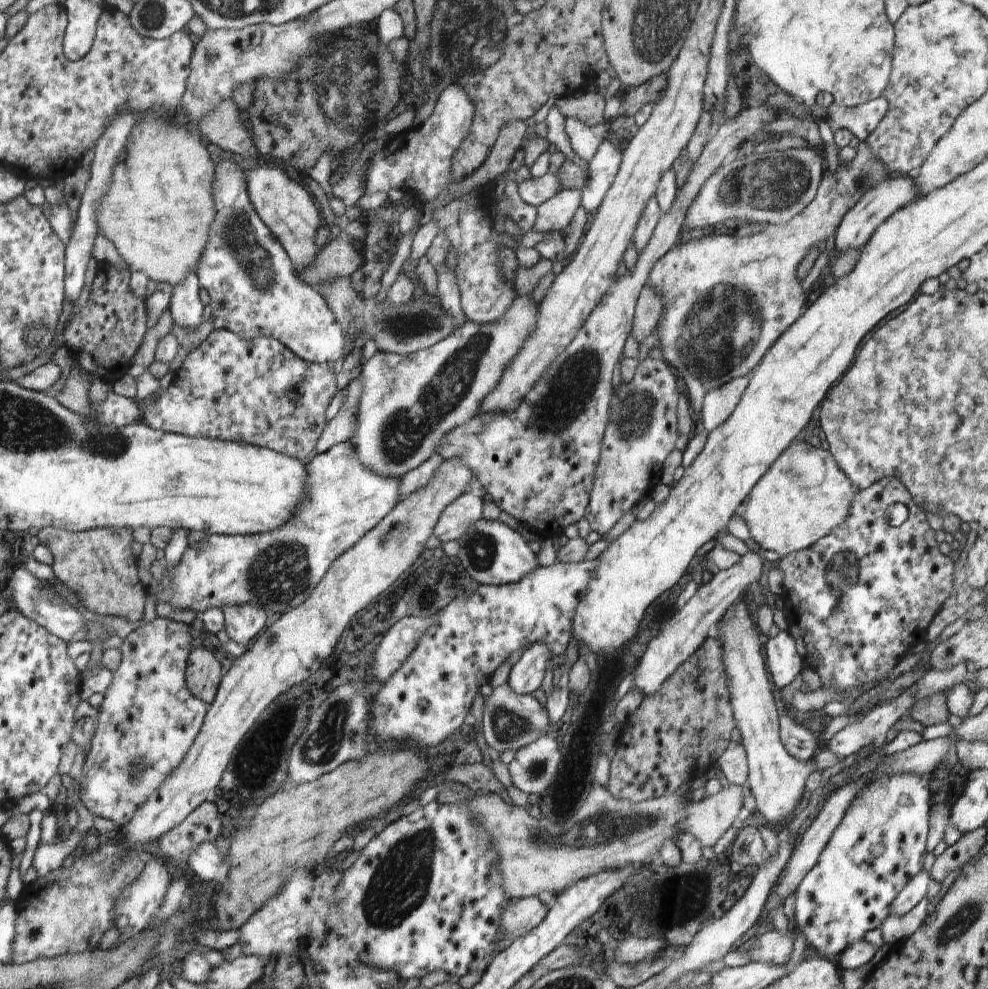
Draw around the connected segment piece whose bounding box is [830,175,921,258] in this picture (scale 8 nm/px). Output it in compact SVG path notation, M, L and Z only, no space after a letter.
M901 175L895 178L888 177L876 186L869 188L858 199L858 202L853 204L852 208L846 212L840 224L836 227L835 248L832 250L830 257L836 258L842 251L848 249L861 250L882 222L920 196L921 190L912 175Z

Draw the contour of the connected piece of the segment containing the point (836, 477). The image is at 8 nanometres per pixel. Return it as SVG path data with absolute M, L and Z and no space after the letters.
M802 437L796 438L784 452L776 457L769 470L766 469L742 501L743 519L748 526L752 540L755 540L761 548L775 558L808 548L819 538L828 535L842 521L845 522L856 491L850 484L849 478L838 468L830 451L820 447L814 448L808 442L800 442L800 440Z

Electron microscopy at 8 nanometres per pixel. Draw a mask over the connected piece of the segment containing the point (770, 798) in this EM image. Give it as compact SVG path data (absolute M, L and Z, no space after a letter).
M743 599L738 600L714 625L713 634L721 643L722 662L725 668L727 691L733 710L735 727L740 732L748 763L747 783L752 800L764 815L768 826L777 826L786 817L793 817L806 802L805 782L812 771L813 759L796 760L790 756L779 735L779 716L773 694L772 680L765 664L760 637Z

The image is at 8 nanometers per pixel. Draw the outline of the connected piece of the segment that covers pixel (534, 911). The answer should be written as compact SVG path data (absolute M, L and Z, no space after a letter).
M537 896L510 899L499 918L502 948L538 926L538 923L546 916L548 909Z

